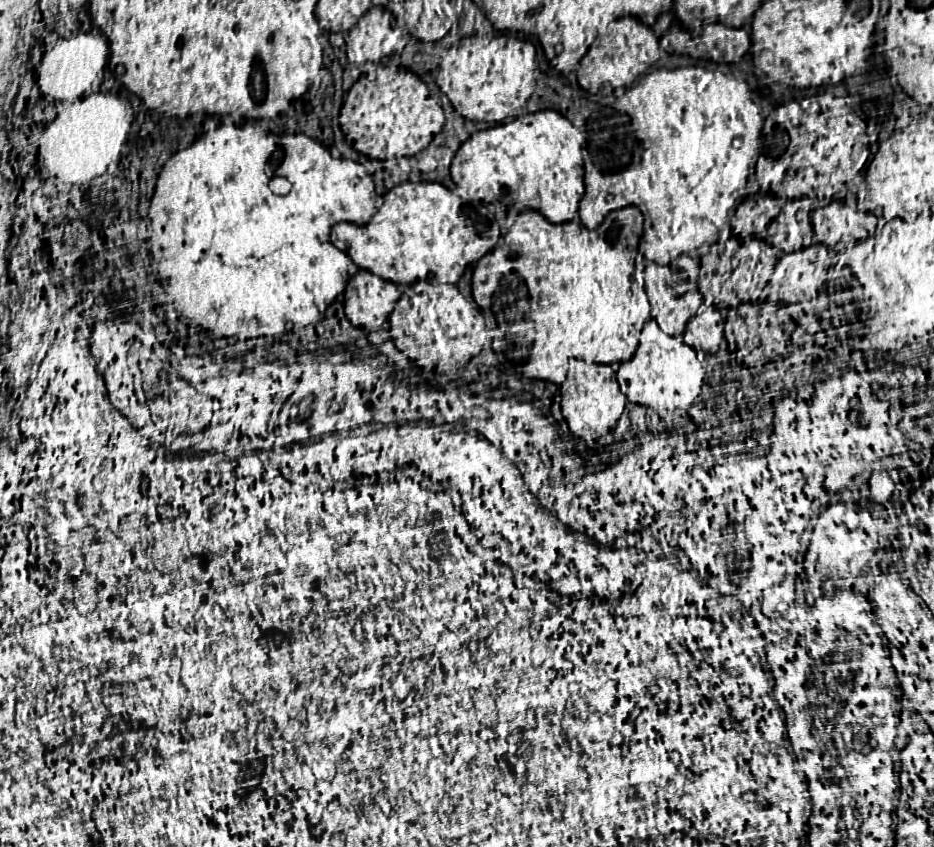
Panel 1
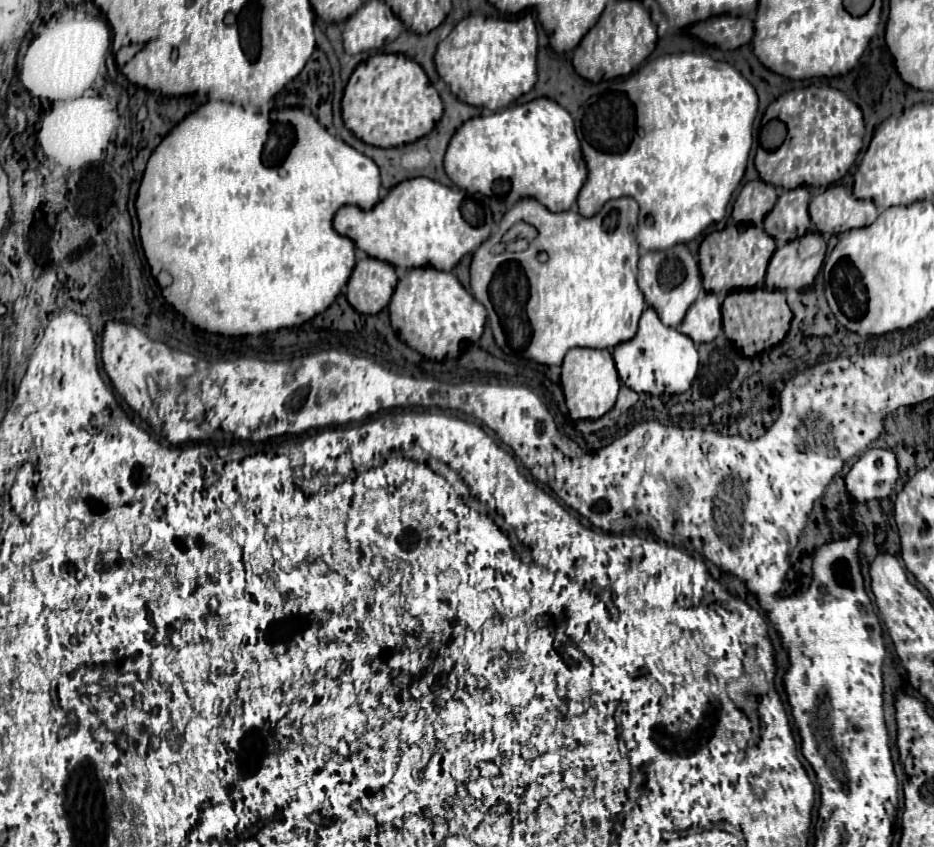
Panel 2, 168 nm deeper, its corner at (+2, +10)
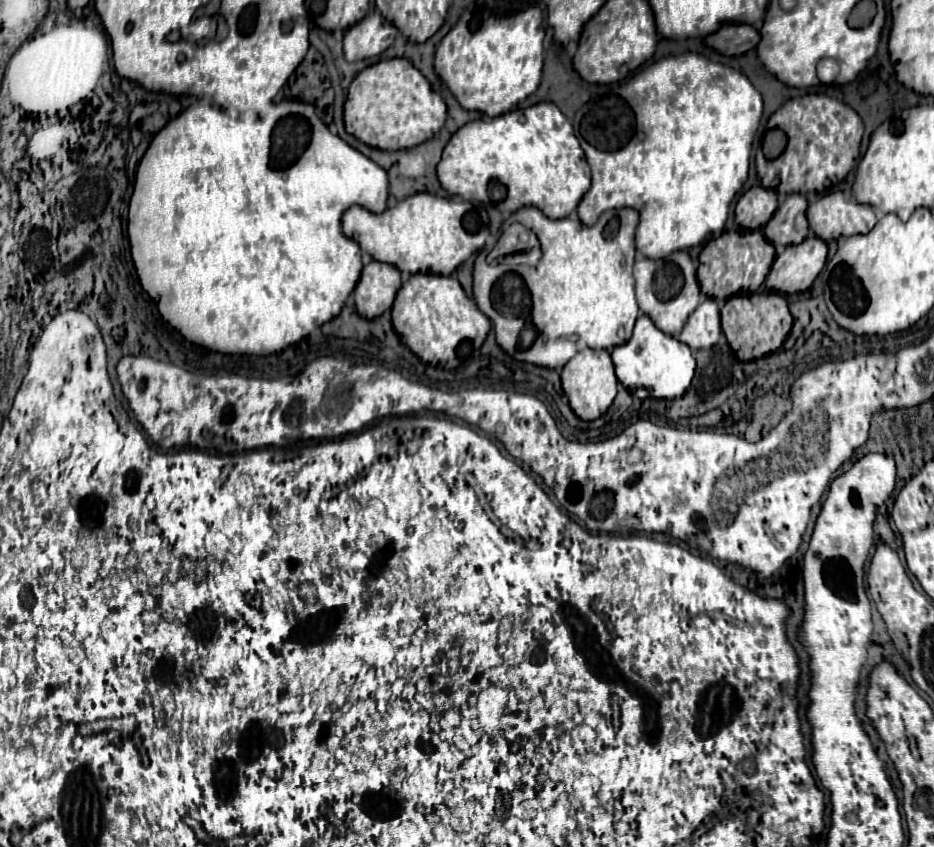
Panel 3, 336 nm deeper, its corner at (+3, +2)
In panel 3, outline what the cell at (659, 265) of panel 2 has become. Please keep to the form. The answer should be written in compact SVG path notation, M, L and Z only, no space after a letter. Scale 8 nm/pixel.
M686 251L672 253L666 259L638 259L634 265L636 301L644 315L648 315L658 329L666 335L678 337L688 315L700 303L700 285L696 279L696 267Z

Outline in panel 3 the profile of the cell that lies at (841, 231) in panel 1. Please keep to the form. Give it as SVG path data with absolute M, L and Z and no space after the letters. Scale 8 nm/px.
M842 191L824 195L808 207L806 215L810 229L822 241L868 233L876 225L872 207L844 199Z

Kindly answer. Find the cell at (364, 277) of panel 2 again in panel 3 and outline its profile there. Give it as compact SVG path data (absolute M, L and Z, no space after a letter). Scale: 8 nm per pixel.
M372 261L368 263L354 289L354 303L360 317L376 319L392 307L400 289L400 271L394 265Z

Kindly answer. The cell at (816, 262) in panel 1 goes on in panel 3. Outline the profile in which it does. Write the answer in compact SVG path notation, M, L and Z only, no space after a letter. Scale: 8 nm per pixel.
M808 237L800 245L786 247L776 257L766 277L766 289L788 295L810 289L826 263L826 255L826 243L816 237Z

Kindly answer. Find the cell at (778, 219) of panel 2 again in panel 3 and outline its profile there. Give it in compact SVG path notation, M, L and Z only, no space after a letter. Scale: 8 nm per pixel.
M790 195L774 213L774 217L766 223L764 235L776 247L798 245L808 235L808 221L806 221L806 197L804 195Z

